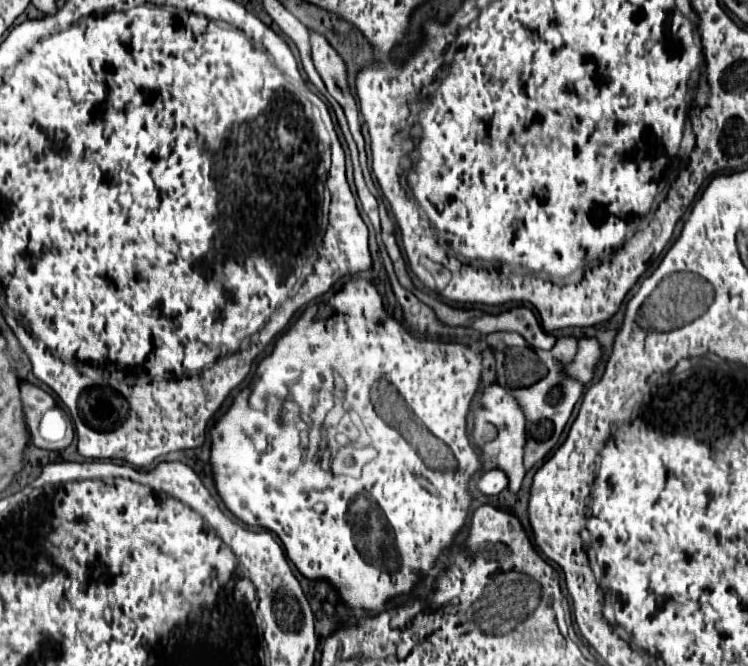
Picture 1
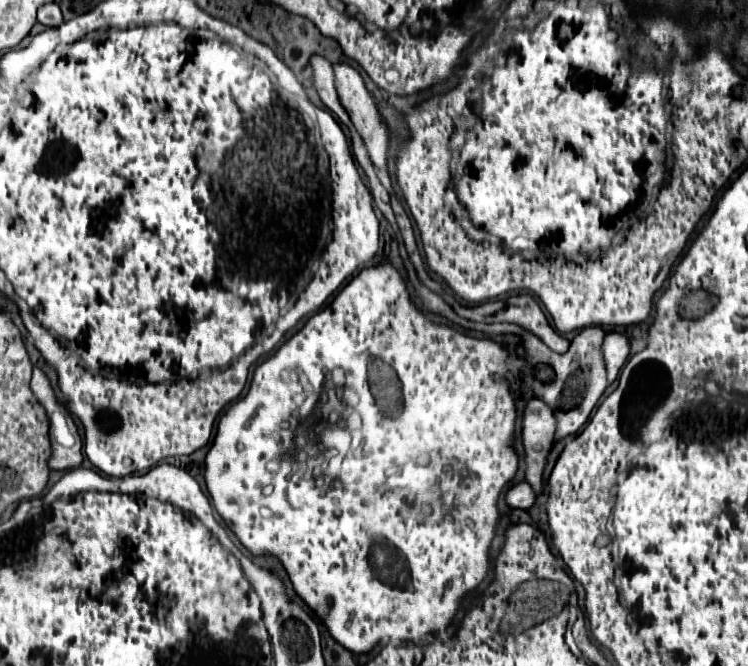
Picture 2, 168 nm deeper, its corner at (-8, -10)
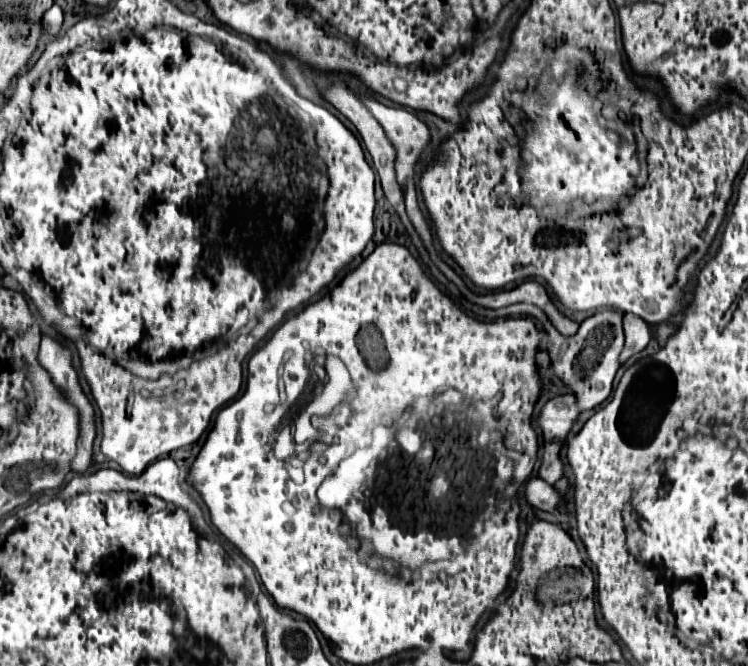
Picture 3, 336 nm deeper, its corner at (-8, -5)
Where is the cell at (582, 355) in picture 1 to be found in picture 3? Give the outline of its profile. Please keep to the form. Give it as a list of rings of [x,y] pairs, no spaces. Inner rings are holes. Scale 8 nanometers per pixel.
[[[625,313],[623,329],[625,329],[625,347],[621,353],[621,363],[625,363],[635,353],[643,351],[651,341],[651,327],[647,321],[641,321],[641,317],[633,317],[631,313]]]

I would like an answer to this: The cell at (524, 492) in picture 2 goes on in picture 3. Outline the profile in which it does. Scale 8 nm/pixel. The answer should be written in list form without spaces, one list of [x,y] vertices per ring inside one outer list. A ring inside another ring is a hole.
[[[539,477],[537,479],[529,479],[527,481],[527,487],[525,487],[525,493],[527,493],[527,501],[535,507],[535,509],[541,509],[541,511],[555,511],[561,503],[561,495],[557,493],[555,487],[551,487],[549,483],[541,481]]]

